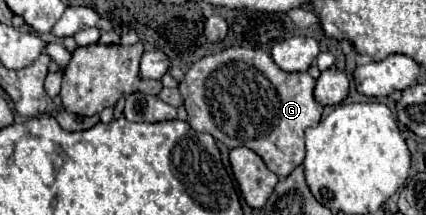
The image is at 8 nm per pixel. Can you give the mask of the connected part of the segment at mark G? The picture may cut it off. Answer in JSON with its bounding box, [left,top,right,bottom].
[178,47,322,177]

